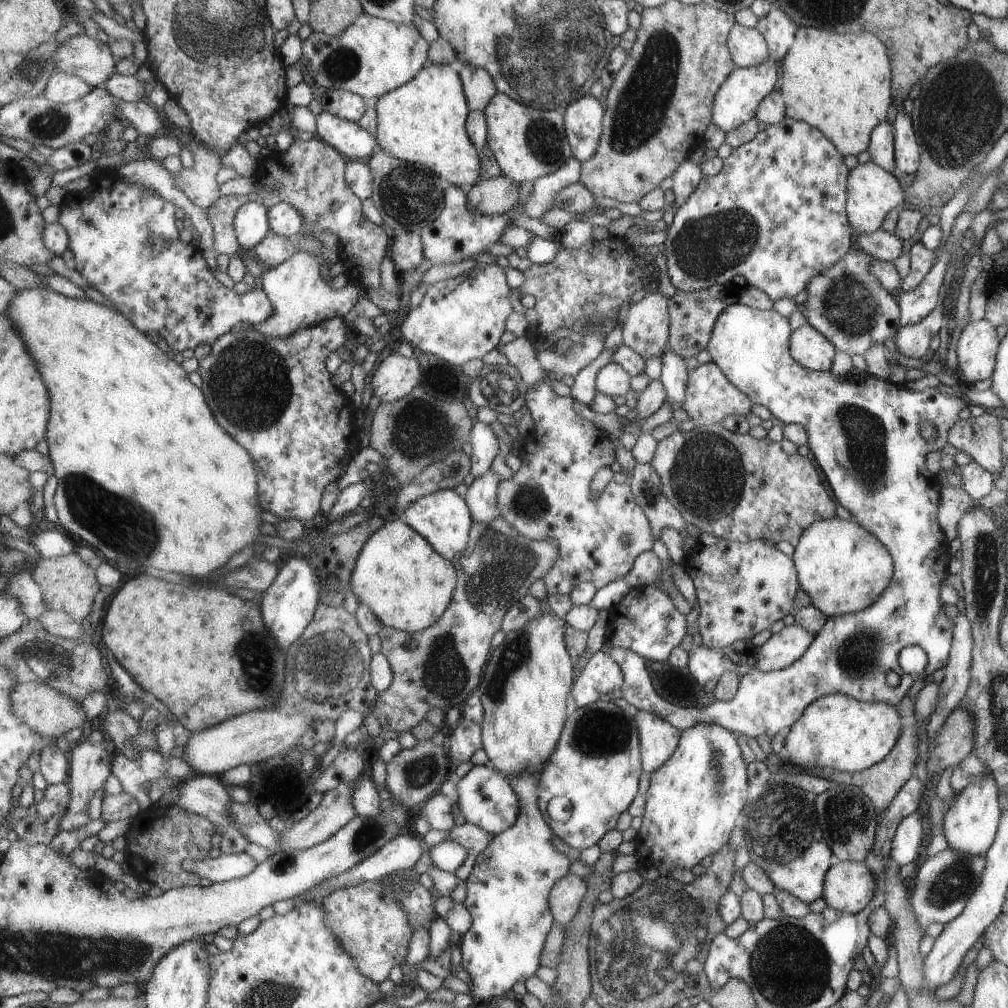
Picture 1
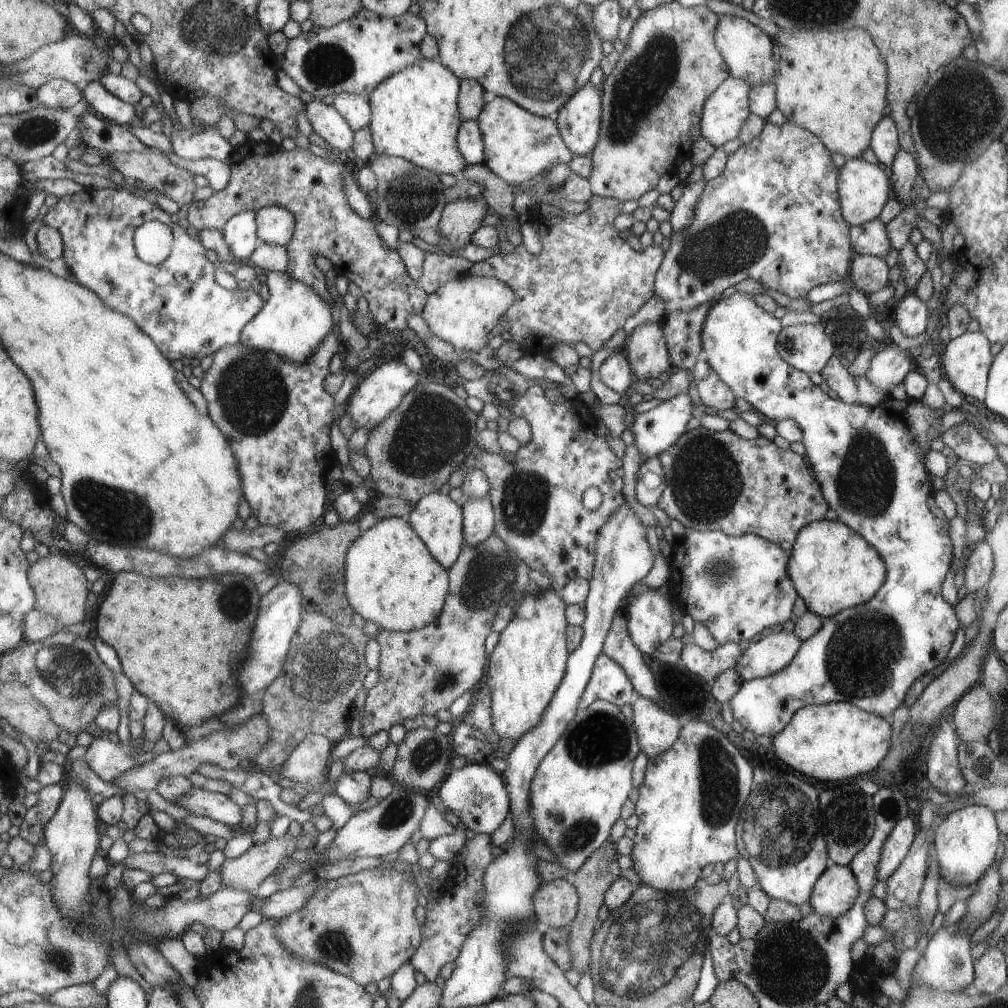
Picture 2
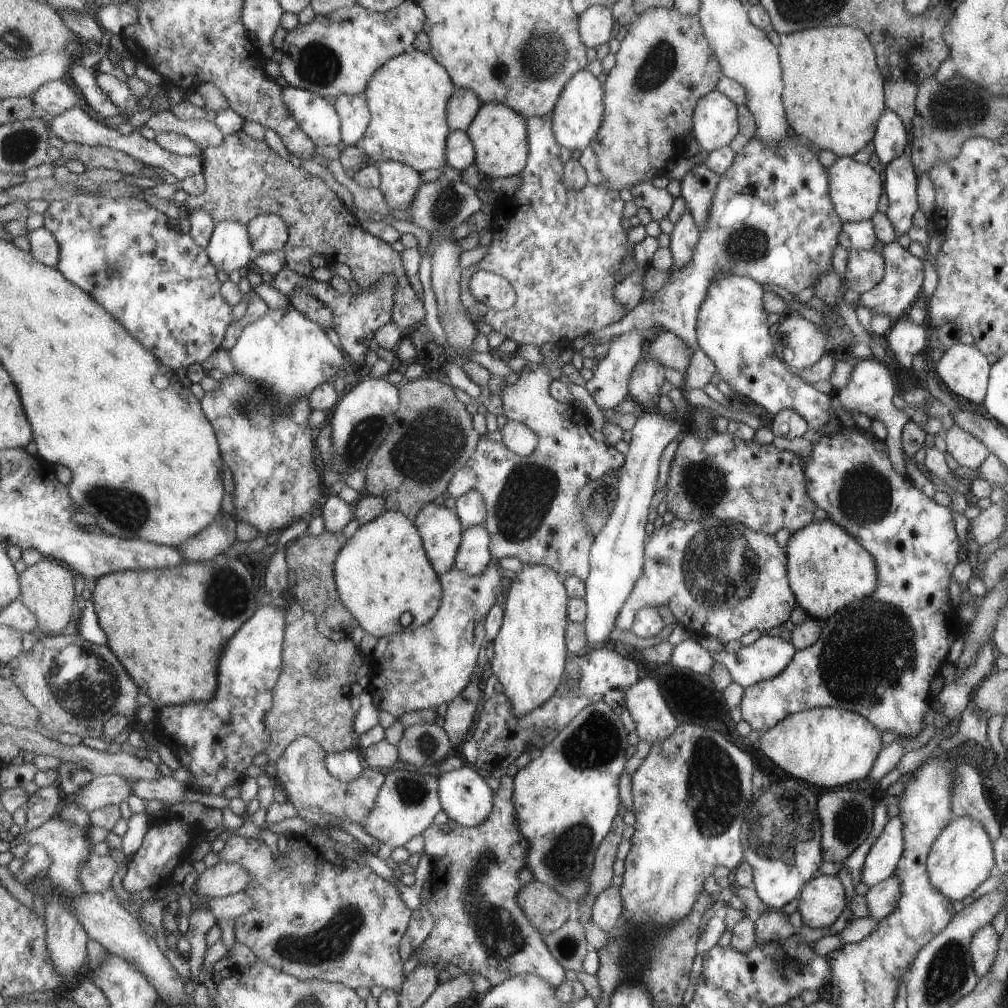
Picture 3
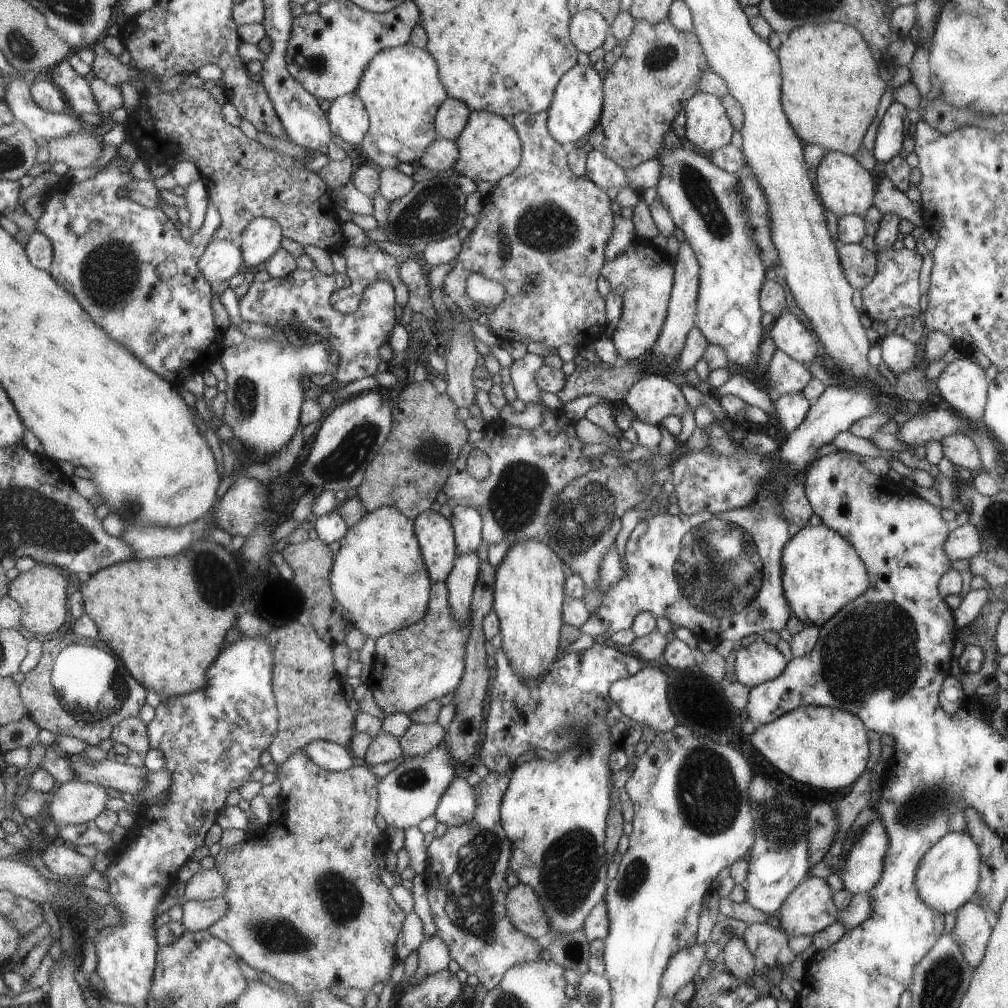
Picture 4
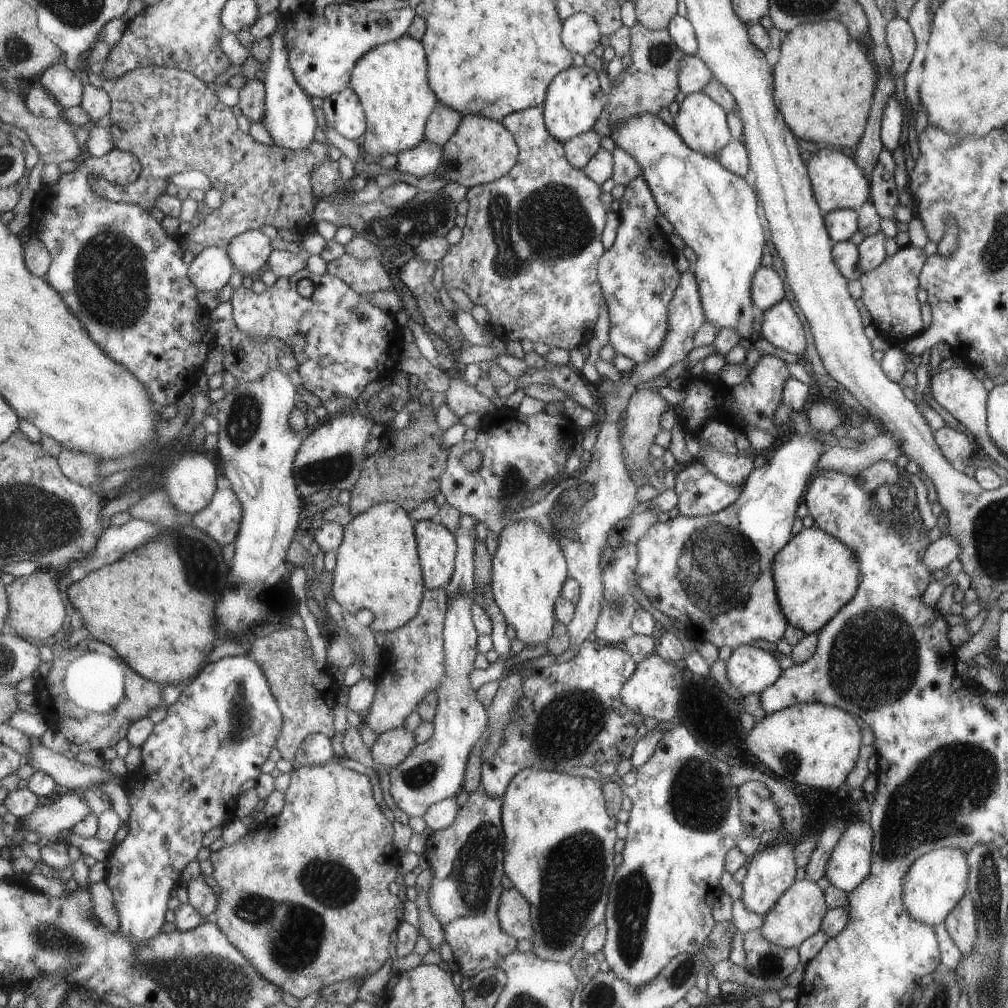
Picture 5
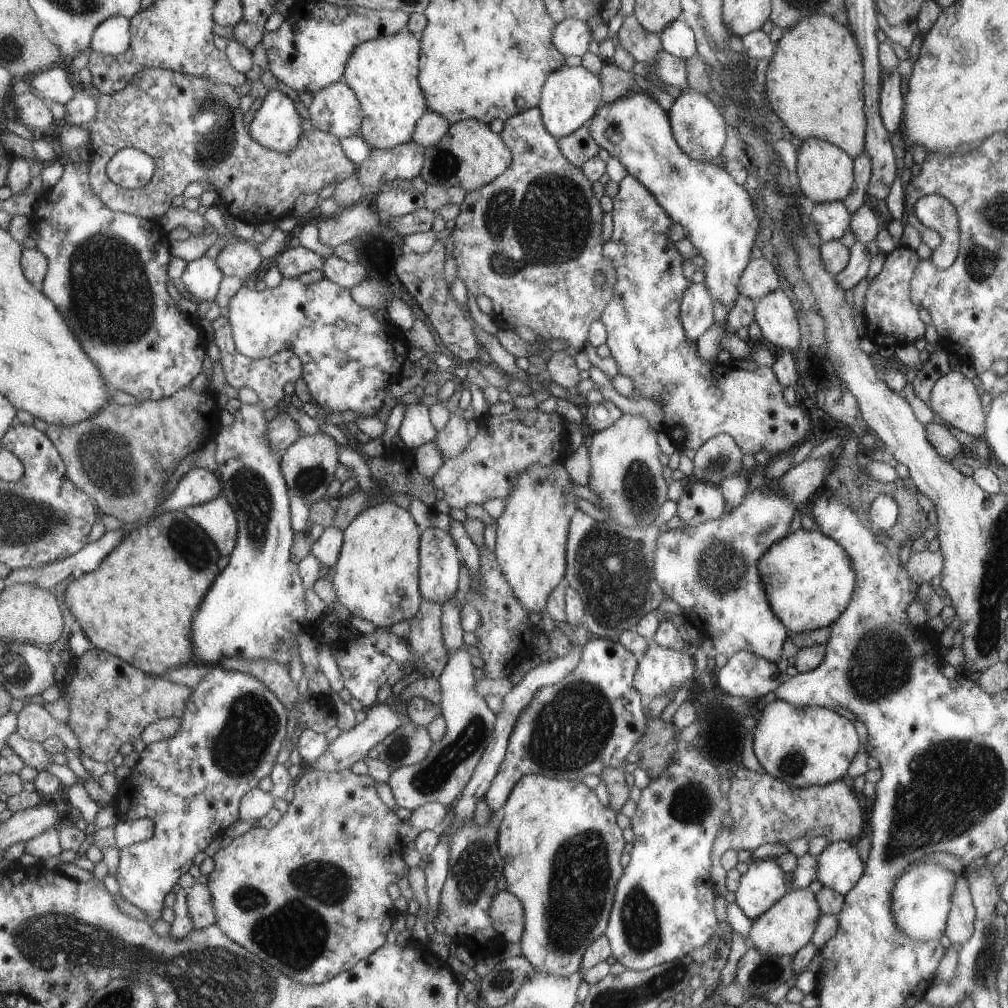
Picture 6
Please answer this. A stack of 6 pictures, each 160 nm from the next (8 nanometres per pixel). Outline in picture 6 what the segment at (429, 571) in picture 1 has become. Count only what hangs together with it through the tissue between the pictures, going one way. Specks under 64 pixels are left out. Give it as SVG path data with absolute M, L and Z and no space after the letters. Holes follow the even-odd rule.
M390 501L367 507L345 530L344 545L332 578L335 595L353 616L390 627L396 622L410 621L419 611L424 599L420 585L422 533L413 513Z

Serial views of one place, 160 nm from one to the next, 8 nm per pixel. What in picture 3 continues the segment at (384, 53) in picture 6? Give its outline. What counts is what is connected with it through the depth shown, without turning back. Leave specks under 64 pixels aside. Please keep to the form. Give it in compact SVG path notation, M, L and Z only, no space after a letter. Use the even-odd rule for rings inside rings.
M415 49L385 63L364 90L372 112L372 122L361 140L368 160L379 164L399 161L420 173L448 164L448 136L453 131L448 121L448 102L456 90L449 71L431 52Z

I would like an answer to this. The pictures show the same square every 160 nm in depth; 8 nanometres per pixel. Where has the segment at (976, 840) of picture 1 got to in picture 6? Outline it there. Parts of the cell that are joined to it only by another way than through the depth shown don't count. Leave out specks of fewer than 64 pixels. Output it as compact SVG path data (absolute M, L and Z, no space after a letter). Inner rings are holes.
M933 863L913 864L892 888L891 911L897 928L912 941L938 941L944 935L952 888L960 874Z

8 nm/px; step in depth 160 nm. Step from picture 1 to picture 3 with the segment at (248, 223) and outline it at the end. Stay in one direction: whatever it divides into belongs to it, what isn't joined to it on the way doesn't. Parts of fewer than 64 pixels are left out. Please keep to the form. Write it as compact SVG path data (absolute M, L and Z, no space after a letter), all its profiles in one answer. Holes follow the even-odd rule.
M223 221L216 225L207 252L217 270L231 274L245 268L254 259L248 225Z

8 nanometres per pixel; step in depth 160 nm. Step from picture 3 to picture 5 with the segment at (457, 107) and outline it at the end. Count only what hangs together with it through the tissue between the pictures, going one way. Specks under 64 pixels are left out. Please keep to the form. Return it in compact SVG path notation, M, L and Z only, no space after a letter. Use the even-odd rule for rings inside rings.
M439 104L429 117L426 138L441 146L447 144L461 126L463 118L457 109Z

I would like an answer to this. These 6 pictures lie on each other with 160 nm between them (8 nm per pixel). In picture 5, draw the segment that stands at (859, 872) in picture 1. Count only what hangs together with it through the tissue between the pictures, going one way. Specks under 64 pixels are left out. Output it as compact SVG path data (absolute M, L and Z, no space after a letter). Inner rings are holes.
M805 878L797 880L776 900L775 906L764 914L758 931L774 945L783 948L798 947L805 939L820 930L821 919L824 918L828 909L824 892L816 883Z

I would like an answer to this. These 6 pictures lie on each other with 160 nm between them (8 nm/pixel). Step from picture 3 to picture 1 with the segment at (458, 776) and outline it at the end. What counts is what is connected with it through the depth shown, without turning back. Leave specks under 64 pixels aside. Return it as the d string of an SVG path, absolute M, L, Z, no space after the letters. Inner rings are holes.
M489 764L475 765L463 777L455 779L457 786L457 806L470 823L498 835L515 824L520 811L520 798L509 778Z

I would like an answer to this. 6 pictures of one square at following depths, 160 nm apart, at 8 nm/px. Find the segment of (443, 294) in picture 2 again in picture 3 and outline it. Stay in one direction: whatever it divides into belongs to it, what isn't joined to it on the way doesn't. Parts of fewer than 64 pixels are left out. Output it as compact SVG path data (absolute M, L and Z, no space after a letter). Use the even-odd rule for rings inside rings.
M477 271L470 280L470 292L474 304L496 311L507 311L518 299L511 281L493 271Z

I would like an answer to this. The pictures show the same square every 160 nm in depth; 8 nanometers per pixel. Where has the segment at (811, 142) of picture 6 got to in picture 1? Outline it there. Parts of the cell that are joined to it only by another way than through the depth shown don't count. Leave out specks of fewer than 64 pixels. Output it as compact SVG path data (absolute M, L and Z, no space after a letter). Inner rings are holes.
M869 160L859 164L848 172L847 178L847 217L849 224L852 225L854 235L870 233L883 224L885 216L892 208L913 209L911 205L903 202L903 192L899 188L898 180L891 174L887 174L880 165L876 165Z

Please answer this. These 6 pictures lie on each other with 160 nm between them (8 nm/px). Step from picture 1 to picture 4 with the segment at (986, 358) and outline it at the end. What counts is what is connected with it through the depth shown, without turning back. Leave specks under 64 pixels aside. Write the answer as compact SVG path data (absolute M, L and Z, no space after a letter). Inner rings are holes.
M967 355L955 359L936 377L938 394L953 412L971 424L983 418L987 378L983 370Z

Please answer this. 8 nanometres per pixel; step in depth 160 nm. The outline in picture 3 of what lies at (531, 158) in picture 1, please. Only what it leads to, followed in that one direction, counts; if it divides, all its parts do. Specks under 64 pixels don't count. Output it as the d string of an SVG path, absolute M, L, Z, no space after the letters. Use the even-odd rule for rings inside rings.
M499 103L483 104L477 118L466 130L476 146L475 165L481 174L479 182L489 182L488 177L499 178L520 175L528 166L530 153L528 139L529 118L515 109Z

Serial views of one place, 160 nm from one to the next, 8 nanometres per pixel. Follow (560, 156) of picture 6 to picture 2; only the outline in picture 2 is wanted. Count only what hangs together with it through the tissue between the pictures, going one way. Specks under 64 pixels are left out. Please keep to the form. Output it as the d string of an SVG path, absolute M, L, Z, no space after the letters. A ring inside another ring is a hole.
M591 195L588 200L588 206L582 212L577 214L566 213L561 216L546 216L542 217L537 208L528 211L531 216L533 216L533 224L537 229L537 232L541 235L541 240L543 245L542 251L539 254L534 255L532 252L529 252L529 249L525 246L525 243L521 243L518 247L510 253L496 253L492 257L485 259L484 261L479 261L471 265L468 270L468 276L484 276L484 277L497 277L499 280L505 281L509 286L512 286L515 289L515 294L517 298L513 303L513 306L500 318L500 323L507 324L511 326L511 334L515 336L515 340L527 348L539 348L542 346L541 350L533 350L533 352L542 352L546 354L549 352L553 346L559 343L567 343L568 345L573 345L575 342L583 342L586 344L592 352L595 352L615 330L619 330L623 326L623 322L633 316L637 312L638 308L647 302L652 296L654 291L653 284L655 282L655 274L660 266L660 263L663 262L664 254L659 249L658 246L649 245L641 249L641 252L635 252L633 248L629 248L629 244L625 240L619 238L619 232L613 228L613 218L619 214L619 202L617 199L611 197L602 197L599 195Z

